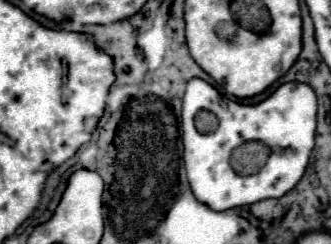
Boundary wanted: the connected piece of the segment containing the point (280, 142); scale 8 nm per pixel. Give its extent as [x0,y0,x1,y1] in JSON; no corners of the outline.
[180,78,315,210]

